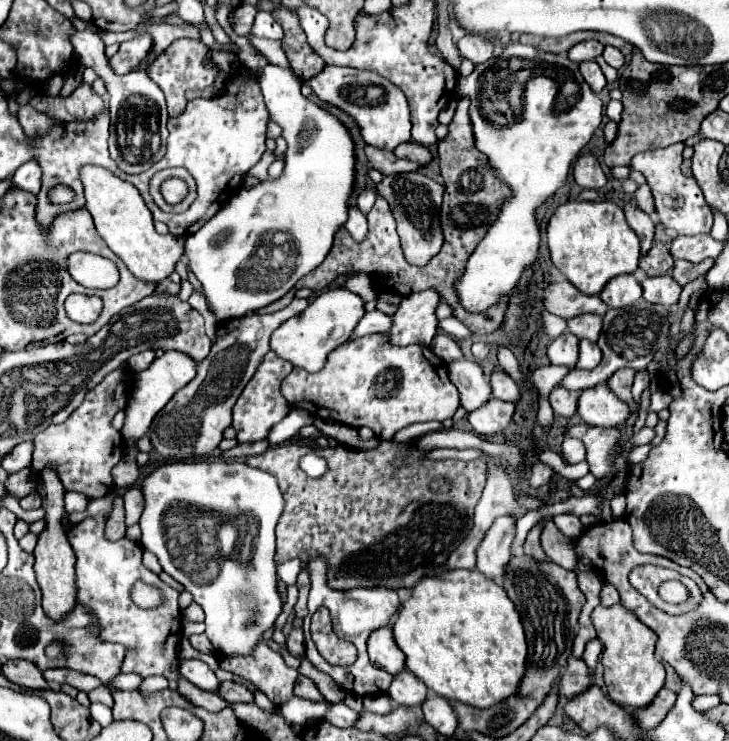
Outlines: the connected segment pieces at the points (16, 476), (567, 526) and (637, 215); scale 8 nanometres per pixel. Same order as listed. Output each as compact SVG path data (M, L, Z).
M29 466L9 475L5 482L5 488L10 494L14 495L17 500L20 500L24 496L34 492L36 484L36 478Z
M563 513L552 518L556 526L568 537L576 538L582 534L586 527L579 517L574 514Z
M626 204L624 212L626 212L626 220L628 220L630 228L640 238L640 252L642 252L642 256L646 256L646 252L652 248L652 240L654 240L654 222L648 214L640 212L634 204Z

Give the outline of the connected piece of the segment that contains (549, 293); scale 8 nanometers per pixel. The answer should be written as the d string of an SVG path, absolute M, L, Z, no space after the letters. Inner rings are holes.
M568 280L548 284L544 288L542 302L548 312L562 316L566 320L580 314L588 314L588 312L604 316L608 310L608 306L600 300L600 296L586 296L578 292L576 286L572 286Z

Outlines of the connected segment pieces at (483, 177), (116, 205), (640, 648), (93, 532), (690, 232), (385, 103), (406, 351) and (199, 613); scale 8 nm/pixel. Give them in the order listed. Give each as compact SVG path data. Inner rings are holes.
M462 98L458 102L454 120L450 122L450 132L444 140L438 142L440 170L444 172L444 182L446 182L444 204L440 210L442 232L446 238L442 250L424 268L416 268L416 266L406 264L402 250L400 250L400 244L398 244L398 236L396 236L396 220L390 212L388 202L382 196L378 196L374 208L368 214L368 226L370 226L368 238L362 244L358 244L350 238L346 228L338 230L338 234L334 236L334 246L332 246L330 254L326 256L326 260L316 270L312 270L308 276L304 276L296 284L296 288L312 288L314 292L320 292L330 282L334 282L336 276L368 272L374 276L378 290L388 290L388 292L394 292L400 296L418 292L418 290L428 288L428 286L436 286L436 290L442 290L442 300L454 308L456 318L462 324L466 324L476 336L486 336L502 324L508 302L500 300L496 306L488 308L486 312L472 314L460 304L460 298L456 294L456 282L464 274L464 268L466 268L470 254L474 252L476 244L484 238L486 230L492 226L492 218L494 220L498 218L498 206L502 208L504 200L512 196L510 188L496 176L488 158L474 144L474 132L472 132L472 122L468 116L468 106L470 106L468 98Z
M82 166L80 180L84 184L86 210L92 214L98 234L104 238L108 248L128 266L128 270L142 280L160 282L174 272L176 262L184 252L184 238L172 234L158 234L154 230L152 212L144 204L138 188L112 174L102 166Z
M622 604L616 606L598 606L592 612L592 624L598 632L600 642L604 644L602 664L604 664L604 682L608 688L608 698L630 710L642 710L650 706L660 688L664 686L664 666L654 656L656 634L644 626L634 614L630 614Z
M86 518L68 532L70 546L76 554L74 570L76 570L78 600L82 600L86 606L90 606L90 610L96 614L96 618L100 622L100 638L126 646L126 662L122 664L122 672L138 672L144 678L152 676L152 674L162 674L168 680L178 680L180 674L176 670L172 670L174 664L176 664L176 656L178 656L178 640L182 636L180 610L178 610L178 592L172 590L168 584L164 584L158 578L158 574L154 574L146 566L142 566L142 546L140 544L134 544L128 538L122 538L118 542L106 540L104 534L102 534L104 522L106 522L106 518ZM140 578L148 584L158 586L164 592L164 598L166 598L164 606L158 606L158 608L152 608L152 610L136 608L136 604L130 600L130 588Z
M676 142L666 148L646 150L642 154L636 154L632 158L632 168L640 170L654 196L654 208L658 222L664 224L664 228L674 228L680 236L696 236L696 234L708 234L712 228L712 212L710 206L702 194L702 188L696 184L696 180L690 176L684 176L682 166L682 150L684 144Z
M326 66L308 84L320 100L342 108L358 122L366 144L382 150L394 150L398 144L410 140L410 112L406 96L390 80L380 78L380 74L374 74L370 70Z
M368 334L352 340L346 346L338 346L334 354L330 354L324 370L318 374L306 374L304 370L294 368L282 382L282 394L290 400L292 406L308 410L314 418L322 418L326 422L338 422L350 428L368 426L376 432L380 440L392 440L394 434L414 422L430 422L430 420L446 420L452 418L456 408L460 406L458 390L448 378L446 364L436 358L428 346L410 344L410 346L394 346L384 342L382 334Z
M192 602L192 604L182 612L182 616L188 618L188 620L192 620L192 622L204 622L204 610L202 610L196 602Z

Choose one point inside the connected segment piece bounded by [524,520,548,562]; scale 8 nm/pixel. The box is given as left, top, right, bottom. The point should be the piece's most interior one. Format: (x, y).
(532, 548)

